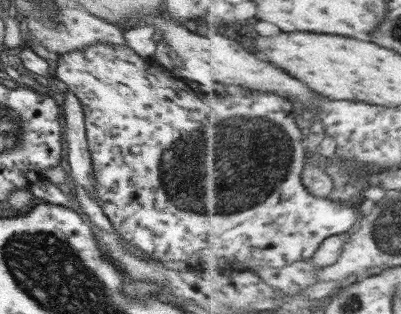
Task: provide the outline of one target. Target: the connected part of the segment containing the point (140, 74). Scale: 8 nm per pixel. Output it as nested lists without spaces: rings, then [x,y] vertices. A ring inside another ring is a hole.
[[[97,42],[87,46],[85,50],[73,50],[69,54],[56,57],[53,64],[55,75],[68,86],[79,102],[85,118],[86,140],[93,163],[93,179],[95,179],[95,201],[101,206],[105,216],[109,218],[114,230],[133,246],[140,248],[155,261],[187,262],[194,277],[203,272],[218,271],[255,271],[265,265],[285,267],[297,261],[313,259],[321,245],[338,234],[350,232],[373,210],[375,205],[367,201],[351,203],[347,196],[339,201],[330,197],[319,197],[311,192],[304,182],[305,162],[308,160],[308,148],[305,148],[305,134],[297,124],[293,101],[275,92],[261,92],[220,82],[203,83],[197,79],[181,76],[167,76],[163,67],[154,58],[143,58],[127,46],[113,46],[105,42]],[[205,230],[209,230],[209,250],[205,248]]]

